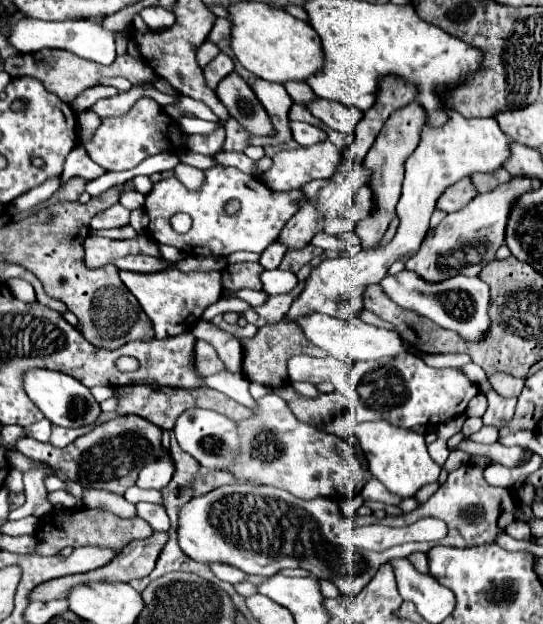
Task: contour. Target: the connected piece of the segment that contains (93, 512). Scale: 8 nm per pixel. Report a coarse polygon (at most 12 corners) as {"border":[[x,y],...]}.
{"border":[[55,509],[37,523],[33,553],[63,545],[115,547],[145,539],[139,515],[103,509]]}

